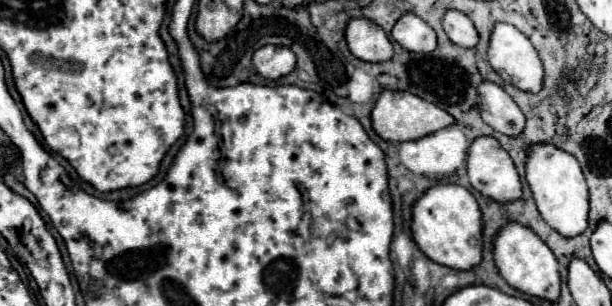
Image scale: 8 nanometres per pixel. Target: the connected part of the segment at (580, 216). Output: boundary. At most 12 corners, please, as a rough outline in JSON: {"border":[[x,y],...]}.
{"border":[[552,143],[526,153],[544,221],[574,237],[588,227],[578,159]]}

